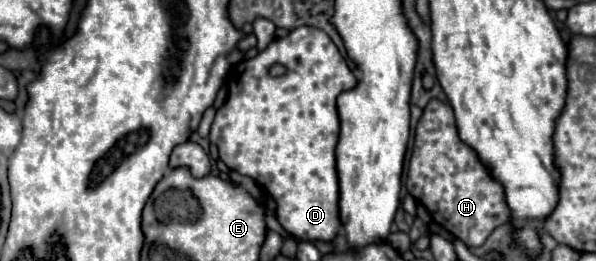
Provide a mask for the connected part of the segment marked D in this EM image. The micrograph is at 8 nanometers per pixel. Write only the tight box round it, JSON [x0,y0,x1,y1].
[210,29,356,241]

